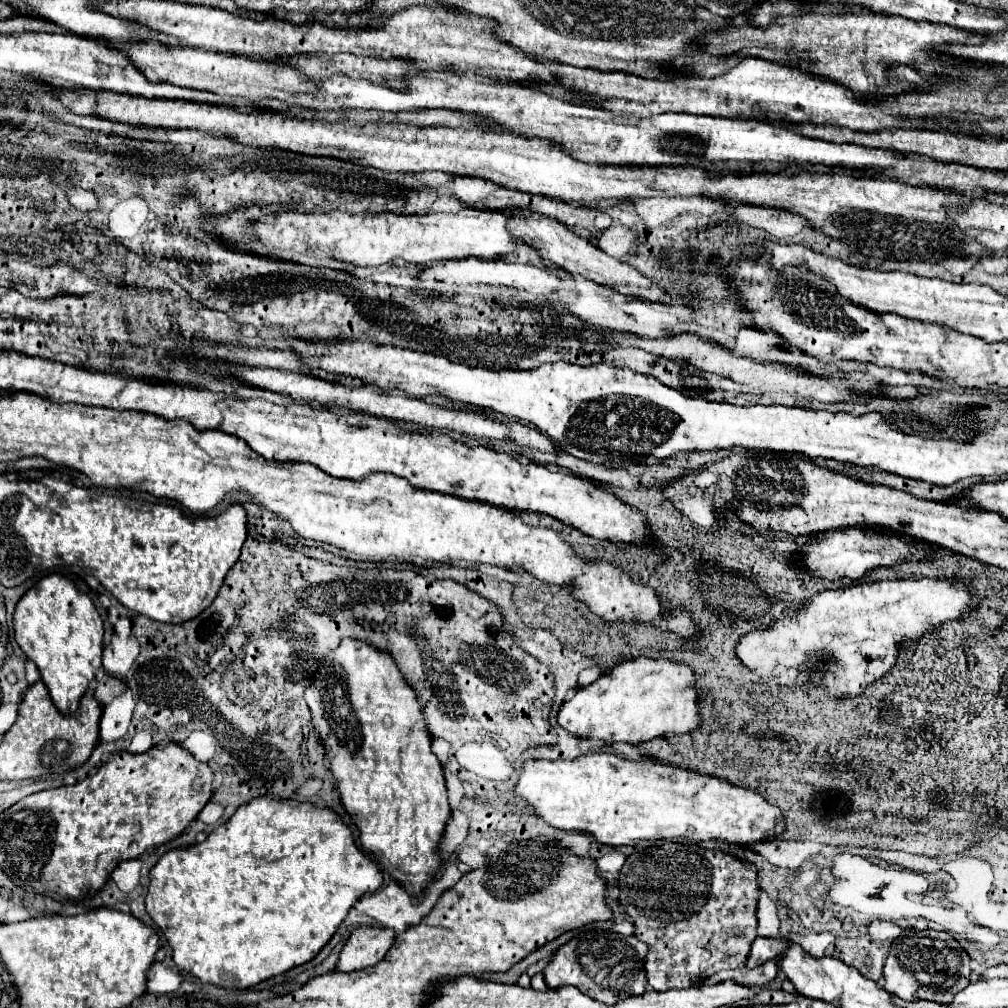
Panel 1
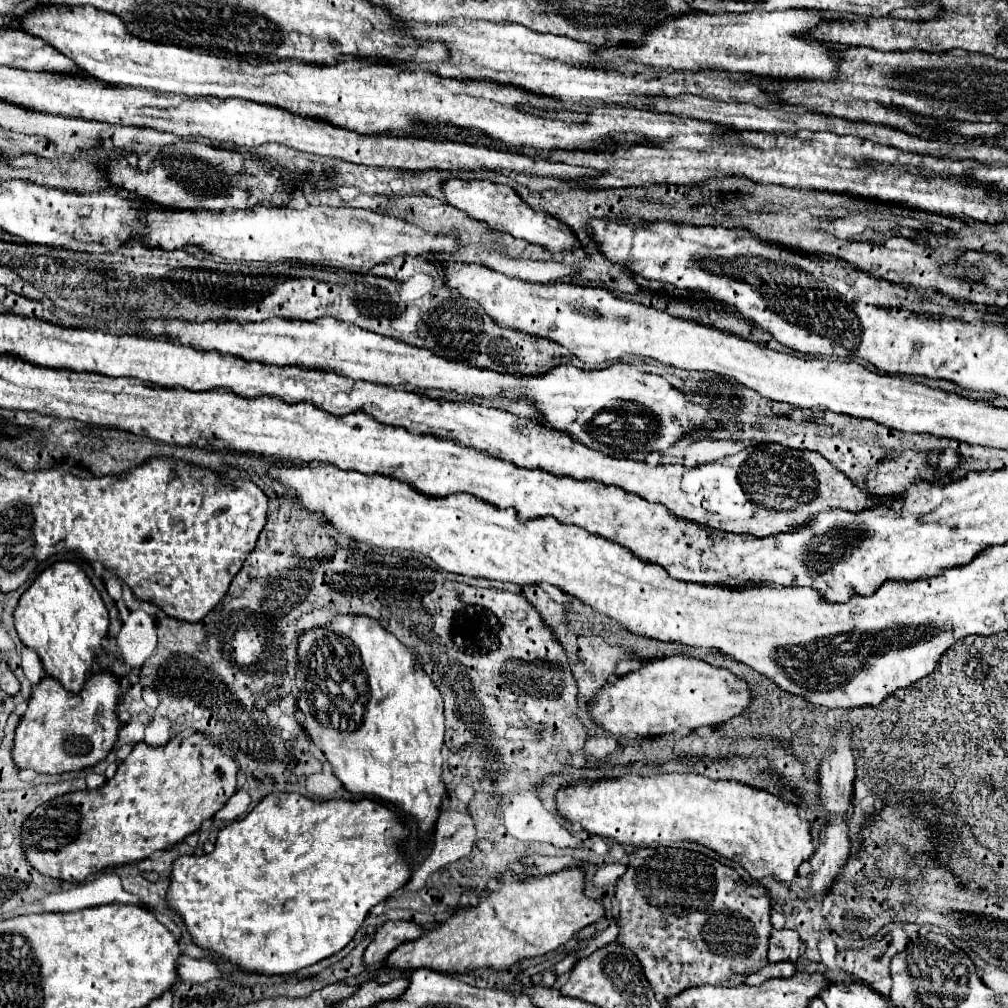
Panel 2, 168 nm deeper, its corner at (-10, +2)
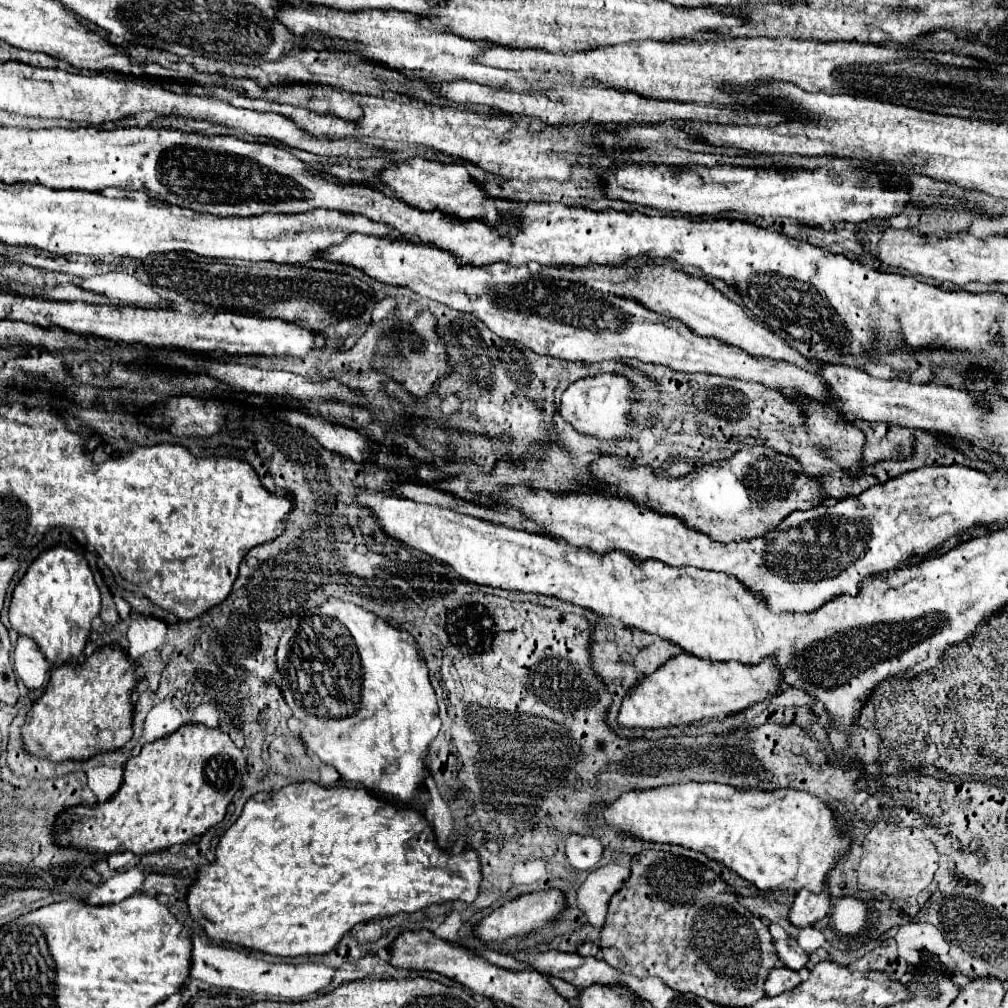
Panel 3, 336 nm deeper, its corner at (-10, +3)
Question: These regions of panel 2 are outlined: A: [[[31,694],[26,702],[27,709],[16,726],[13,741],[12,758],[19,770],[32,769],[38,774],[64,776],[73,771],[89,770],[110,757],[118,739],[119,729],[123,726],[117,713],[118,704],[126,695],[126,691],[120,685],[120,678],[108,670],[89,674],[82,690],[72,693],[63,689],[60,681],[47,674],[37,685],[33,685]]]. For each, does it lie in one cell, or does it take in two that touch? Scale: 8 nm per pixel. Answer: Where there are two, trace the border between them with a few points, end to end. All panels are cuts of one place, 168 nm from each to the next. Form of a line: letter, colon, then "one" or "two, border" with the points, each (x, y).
A: one

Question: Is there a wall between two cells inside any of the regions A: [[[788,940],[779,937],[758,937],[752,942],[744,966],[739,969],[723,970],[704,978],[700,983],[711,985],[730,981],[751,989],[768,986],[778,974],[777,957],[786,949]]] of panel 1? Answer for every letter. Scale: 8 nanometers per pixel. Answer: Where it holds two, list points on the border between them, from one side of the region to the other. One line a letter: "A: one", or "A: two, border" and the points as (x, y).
A: two, border (776, 960), (773, 958), (768, 959), (751, 968), (742, 966)

